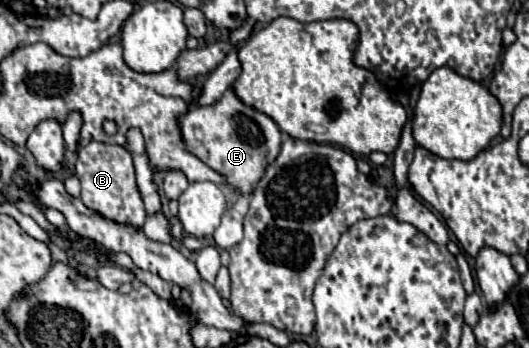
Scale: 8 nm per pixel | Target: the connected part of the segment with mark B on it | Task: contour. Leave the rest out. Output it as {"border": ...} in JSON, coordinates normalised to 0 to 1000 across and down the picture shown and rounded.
{"border":[[[172,405],[146,434],[146,514],[153,526],[153,578],[187,618],[233,641],[267,652],[274,641],[274,595],[255,526],[255,486],[248,440],[225,417],[202,417]]]}

